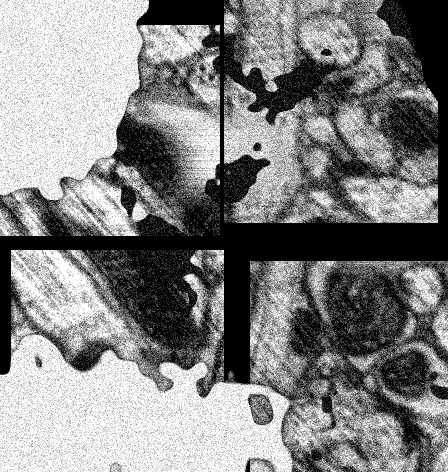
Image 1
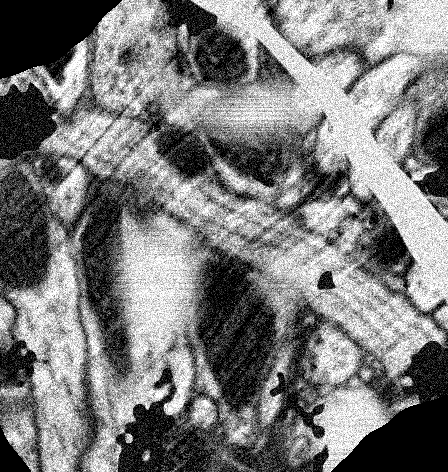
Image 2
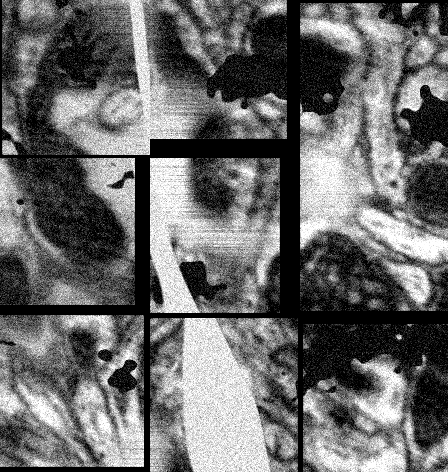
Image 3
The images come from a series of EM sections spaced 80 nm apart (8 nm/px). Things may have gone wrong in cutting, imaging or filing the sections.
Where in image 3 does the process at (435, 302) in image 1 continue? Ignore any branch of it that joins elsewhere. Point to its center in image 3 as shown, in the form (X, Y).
(411, 277)

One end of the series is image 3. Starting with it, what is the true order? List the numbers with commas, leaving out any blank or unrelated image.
3, 1, 2

